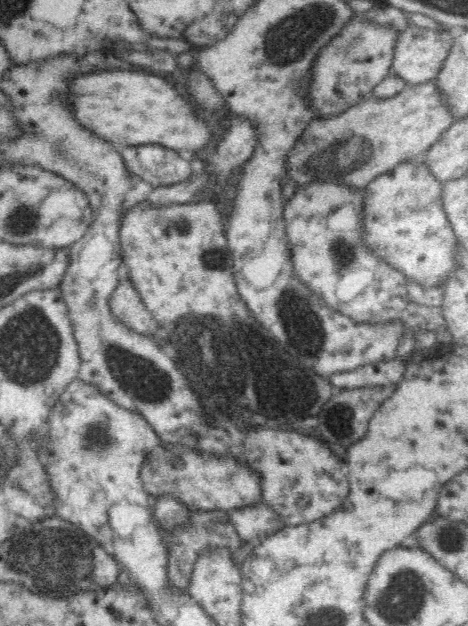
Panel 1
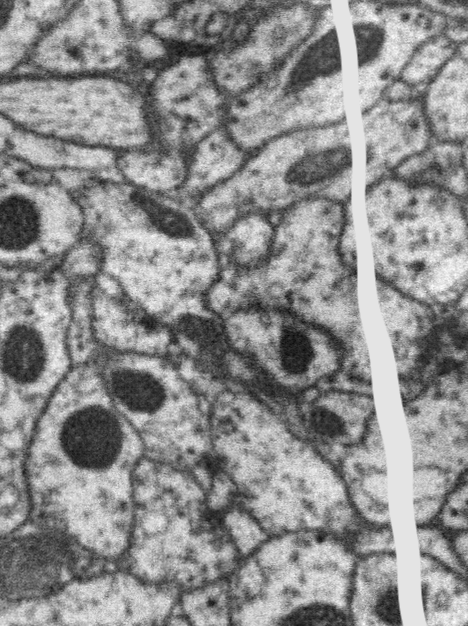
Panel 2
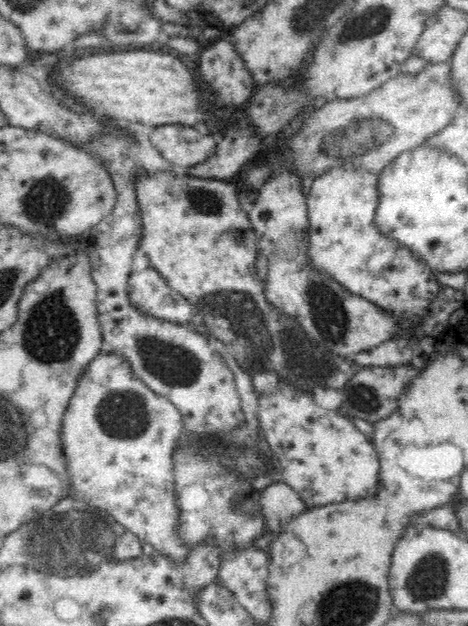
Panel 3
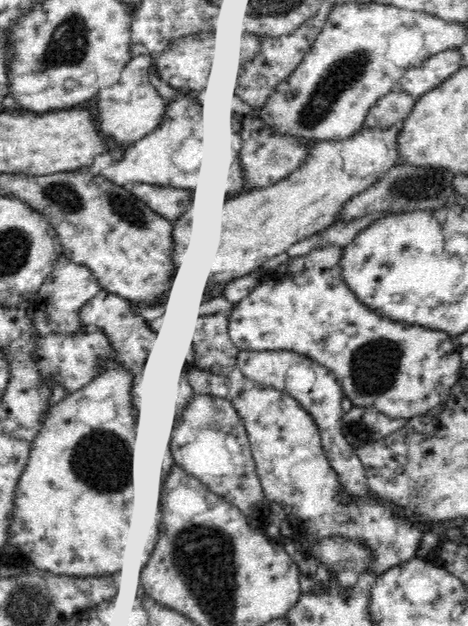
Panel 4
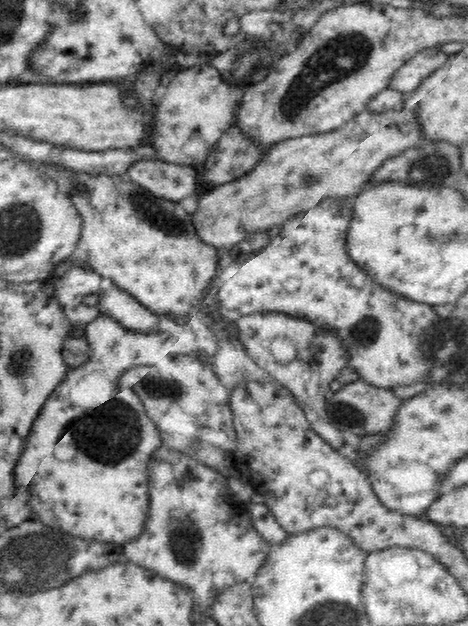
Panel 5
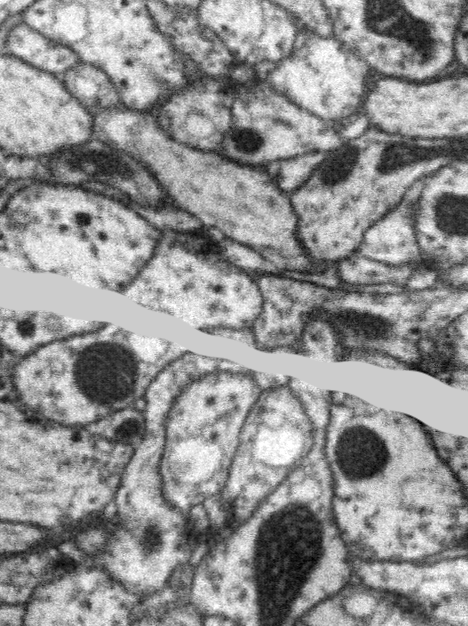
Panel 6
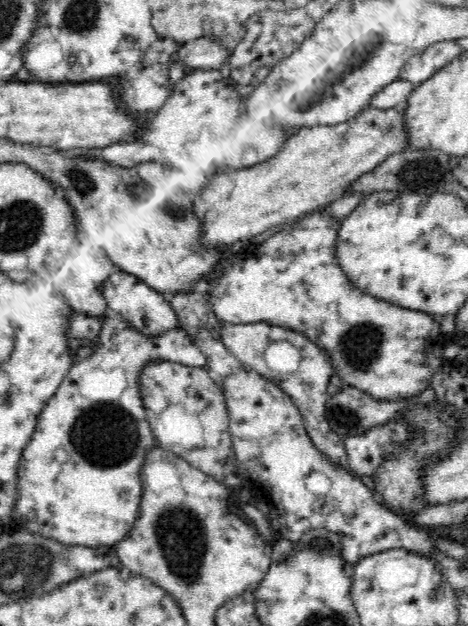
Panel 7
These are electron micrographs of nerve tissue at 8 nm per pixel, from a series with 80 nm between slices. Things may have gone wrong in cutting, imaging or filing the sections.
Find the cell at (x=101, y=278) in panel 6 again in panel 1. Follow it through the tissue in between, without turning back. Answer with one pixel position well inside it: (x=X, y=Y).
(x=406, y=225)

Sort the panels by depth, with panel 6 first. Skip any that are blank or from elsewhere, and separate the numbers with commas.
6, 4, 7, 5, 2, 3, 1

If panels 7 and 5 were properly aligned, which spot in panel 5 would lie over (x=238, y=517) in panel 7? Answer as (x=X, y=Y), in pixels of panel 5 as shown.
(x=241, y=514)

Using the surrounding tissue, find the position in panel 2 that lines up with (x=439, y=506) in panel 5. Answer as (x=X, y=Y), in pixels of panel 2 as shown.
(x=443, y=511)

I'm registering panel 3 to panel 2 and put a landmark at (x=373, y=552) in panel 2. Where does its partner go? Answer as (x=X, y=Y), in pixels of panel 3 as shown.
(x=409, y=527)

